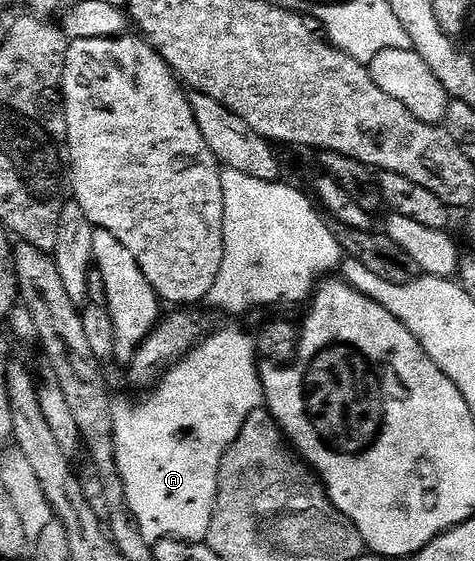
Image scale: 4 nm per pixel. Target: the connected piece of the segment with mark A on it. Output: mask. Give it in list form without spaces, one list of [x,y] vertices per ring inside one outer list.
[[[219,329],[210,332],[176,365],[170,365],[146,401],[132,405],[129,401],[118,400],[113,407],[117,470],[127,486],[125,497],[129,501],[129,510],[139,523],[139,531],[143,531],[150,543],[159,542],[165,537],[205,541],[217,502],[217,472],[223,455],[239,435],[247,415],[262,408],[265,399],[259,350],[254,338],[249,338],[241,329]]]

